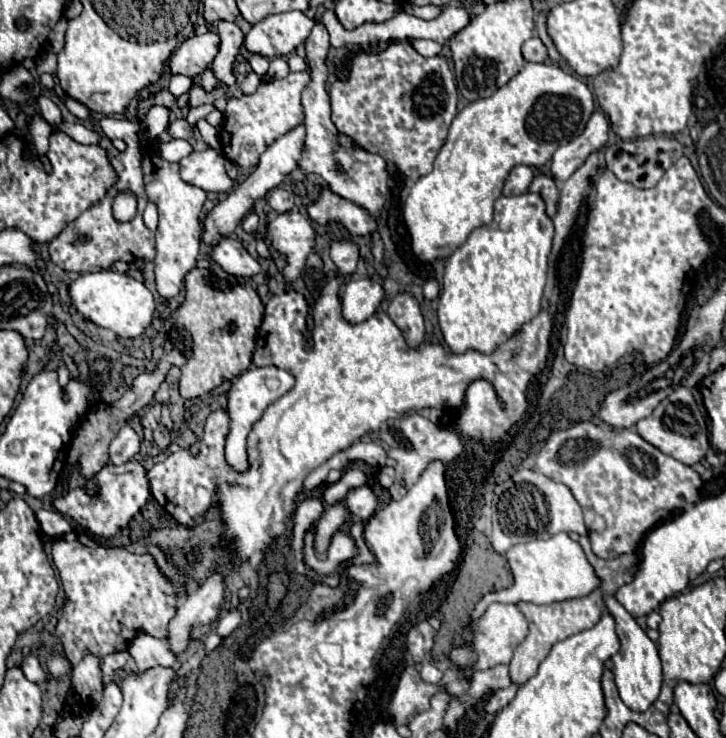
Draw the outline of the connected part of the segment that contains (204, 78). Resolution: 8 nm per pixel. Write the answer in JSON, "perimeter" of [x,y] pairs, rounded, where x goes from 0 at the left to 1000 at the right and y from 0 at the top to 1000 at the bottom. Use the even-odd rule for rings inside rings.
{"perimeter":[[[291,89],[277,100],[274,108],[277,108],[277,117],[280,117],[285,125],[291,125],[291,122],[299,119],[299,114],[302,114],[302,108],[299,108],[299,103],[296,103],[296,98],[293,98]]]}

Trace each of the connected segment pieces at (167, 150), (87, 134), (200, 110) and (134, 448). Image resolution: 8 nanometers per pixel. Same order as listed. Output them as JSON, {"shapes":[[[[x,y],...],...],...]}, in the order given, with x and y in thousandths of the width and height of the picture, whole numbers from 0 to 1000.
{"shapes":[[[[233,190],[233,192],[219,192],[219,206],[225,209],[227,217],[247,220],[249,214],[266,206],[266,198],[258,190]]],[[[84,165],[84,168],[73,171],[73,179],[90,179],[95,187],[101,187],[103,192],[117,195],[117,198],[139,192],[139,184],[128,173],[120,173],[109,165]]],[[[291,141],[263,146],[263,149],[260,149],[260,154],[258,154],[258,165],[260,165],[260,171],[269,171],[269,165],[271,165],[274,160],[282,160],[291,149],[293,149],[293,144],[291,144]]],[[[169,575],[150,602],[150,621],[156,629],[169,629],[180,623],[189,612],[191,612],[191,591],[180,580],[180,575]]]]}

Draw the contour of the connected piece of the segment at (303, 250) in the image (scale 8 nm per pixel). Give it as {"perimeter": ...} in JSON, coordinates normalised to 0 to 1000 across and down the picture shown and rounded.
{"perimeter":[[[393,287],[368,306],[368,317],[376,325],[376,333],[395,347],[393,379],[406,379],[434,336],[434,314],[426,306],[426,298],[412,287]]]}

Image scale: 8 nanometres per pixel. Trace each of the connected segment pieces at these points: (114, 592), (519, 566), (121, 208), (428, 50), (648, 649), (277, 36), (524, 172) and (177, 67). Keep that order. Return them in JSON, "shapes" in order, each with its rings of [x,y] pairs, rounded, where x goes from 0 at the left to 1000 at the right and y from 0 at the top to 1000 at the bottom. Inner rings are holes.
{"shapes":[[[[95,721],[81,729],[73,729],[73,740],[70,740],[73,764],[84,780],[87,799],[95,810],[95,816],[87,821],[87,835],[79,843],[76,859],[79,859],[81,870],[87,873],[90,889],[98,894],[101,902],[120,883],[128,883],[142,894],[142,889],[150,883],[172,881],[180,873],[180,867],[186,864],[183,856],[189,856],[189,854],[208,859],[211,864],[230,864],[233,840],[242,831],[244,808],[241,805],[247,802],[247,794],[236,791],[233,786],[227,786],[222,780],[211,753],[205,753],[205,751],[189,753],[189,751],[175,748],[172,743],[145,743],[145,740],[131,743],[131,737],[134,734],[120,724]]],[[[781,724],[759,726],[753,734],[751,732],[731,732],[731,734],[709,737],[707,743],[701,743],[701,748],[696,748],[696,756],[698,756],[704,775],[709,780],[707,794],[679,805],[679,813],[663,813],[654,821],[649,837],[663,835],[668,829],[668,824],[682,813],[685,816],[704,816],[704,818],[712,818],[712,816],[759,818],[759,816],[809,808],[817,797],[825,794],[825,783],[820,780],[814,764],[809,762],[800,740],[792,732],[787,732]]],[[[167,257],[161,260],[161,266],[156,268],[156,293],[164,301],[180,301],[189,290],[189,268],[183,260],[178,257]]],[[[566,54],[566,62],[580,76],[602,76],[602,73],[607,73],[607,60],[602,60],[596,54]]],[[[844,808],[833,810],[833,821],[847,835],[850,862],[855,870],[853,886],[844,889],[844,902],[847,902],[844,913],[847,913],[847,927],[850,927],[853,943],[869,962],[888,965],[905,949],[908,935],[910,935],[910,894],[905,886],[905,875],[891,864],[891,859],[883,854],[883,848],[875,843],[875,837]]],[[[409,14],[368,22],[343,41],[337,51],[340,68],[368,79],[398,76],[423,54],[431,33],[434,27]]],[[[709,225],[693,252],[693,263],[696,266],[709,266],[709,263],[720,263],[729,257],[729,249],[734,244],[734,230],[729,225]]],[[[285,43],[280,49],[266,49],[255,54],[236,76],[233,95],[238,103],[255,100],[260,106],[274,103],[296,79],[302,68],[302,46]]]]}

